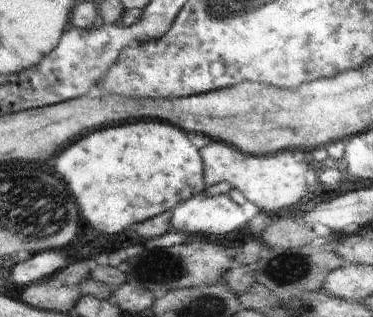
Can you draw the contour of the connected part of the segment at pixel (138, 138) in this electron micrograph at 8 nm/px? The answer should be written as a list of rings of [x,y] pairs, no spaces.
[[[156,120],[134,121],[130,124],[114,125],[104,130],[93,129],[82,140],[67,145],[54,155],[54,172],[66,180],[74,192],[82,216],[88,224],[104,232],[116,234],[128,229],[134,222],[145,222],[153,216],[170,211],[182,201],[205,191],[205,167],[201,152],[190,142],[190,138],[176,125]]]

